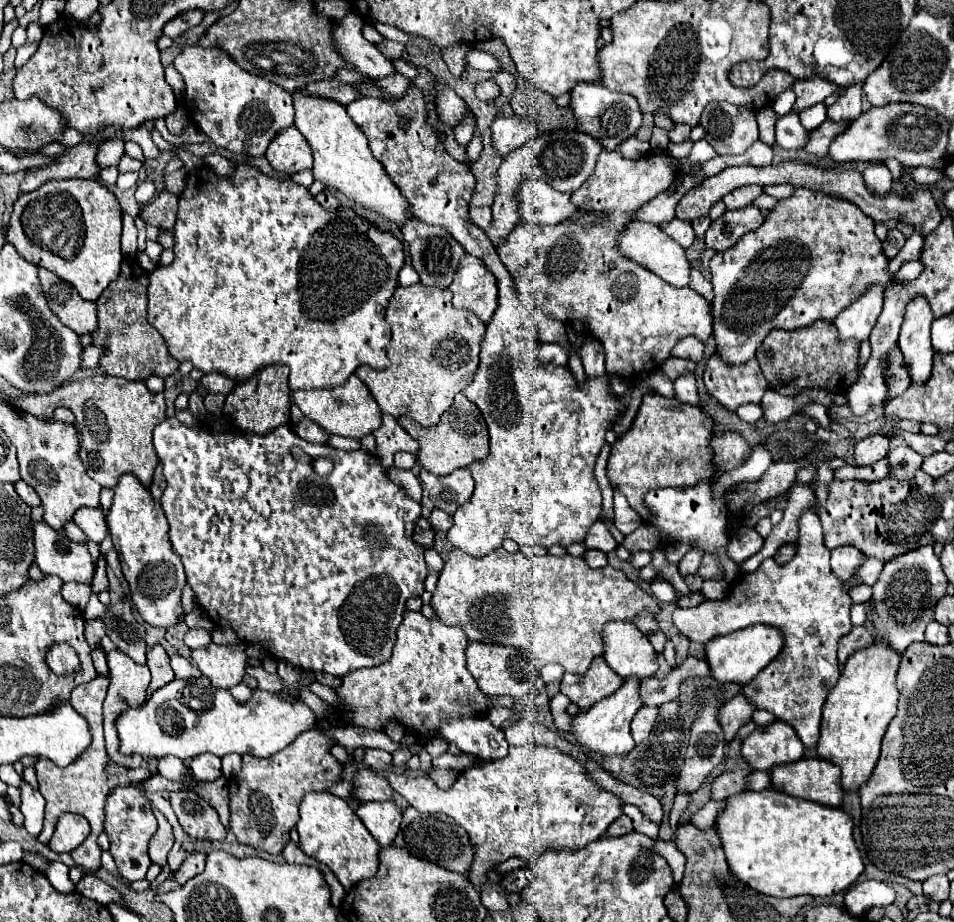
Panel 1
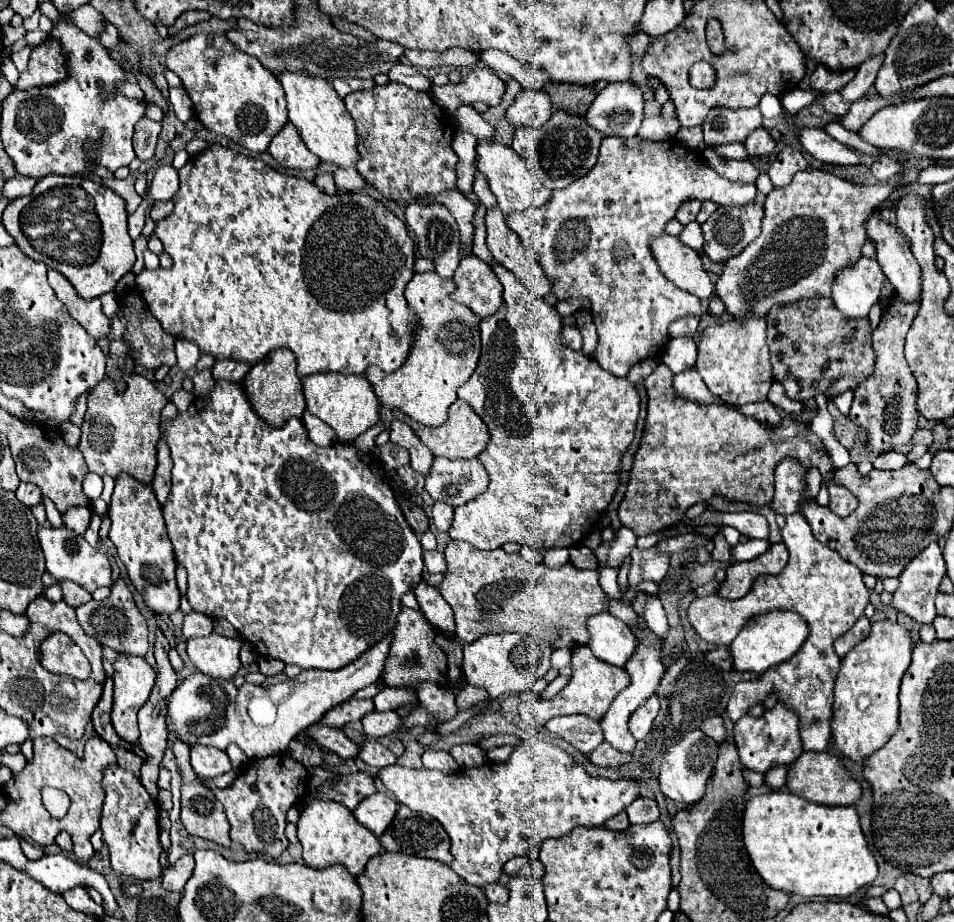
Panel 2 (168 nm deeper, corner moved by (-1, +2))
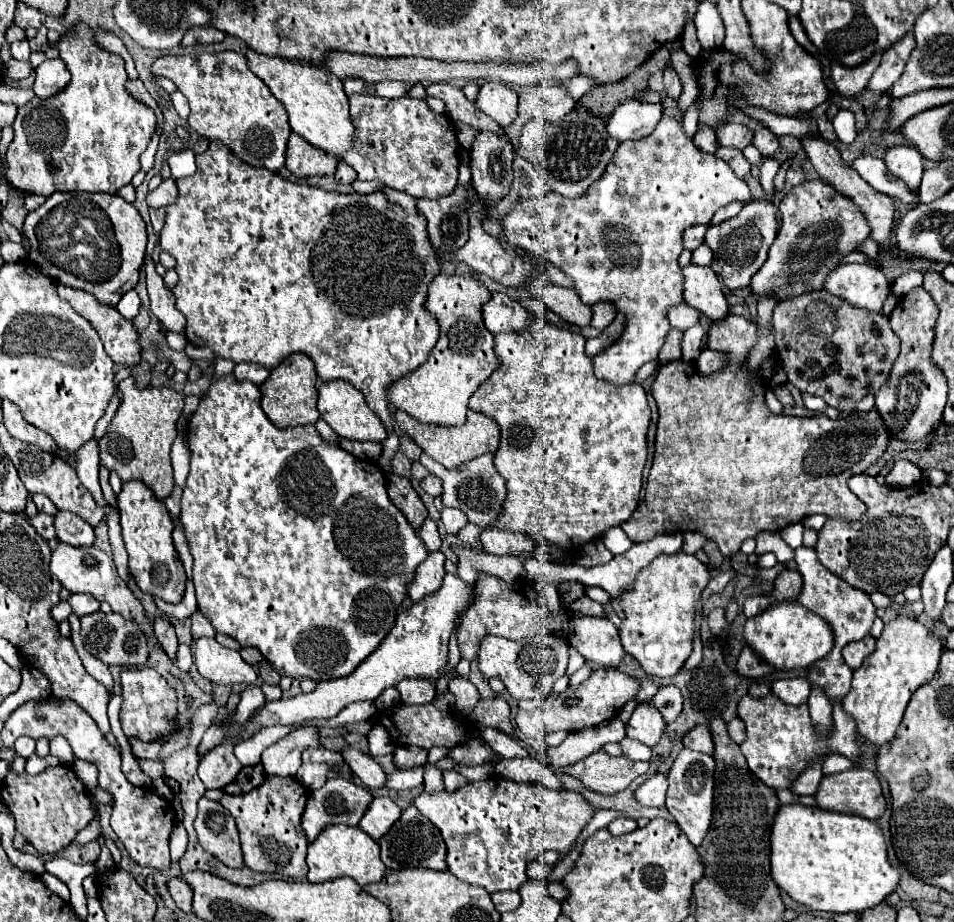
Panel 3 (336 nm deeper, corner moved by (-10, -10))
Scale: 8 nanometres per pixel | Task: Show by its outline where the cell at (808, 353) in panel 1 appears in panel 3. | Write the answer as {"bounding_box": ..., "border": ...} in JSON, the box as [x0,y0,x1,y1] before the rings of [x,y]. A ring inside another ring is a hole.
{"bounding_box":[772,290,900,412],"border":[[[828,290],[780,300],[774,308],[772,320],[776,354],[784,364],[788,382],[794,384],[800,392],[820,396],[828,406],[840,412],[852,412],[858,400],[862,400],[866,394],[876,394],[882,382],[886,382],[894,358],[900,354],[900,338],[894,334],[884,314],[870,314],[868,310],[848,304],[846,300],[830,294]]]}

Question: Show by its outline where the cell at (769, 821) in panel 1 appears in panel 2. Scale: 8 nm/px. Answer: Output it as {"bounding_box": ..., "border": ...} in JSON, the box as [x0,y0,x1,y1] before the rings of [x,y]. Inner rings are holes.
{"bounding_box":[743,792,877,898],"border":[[[767,792],[751,798],[743,810],[743,844],[757,874],[773,888],[787,894],[847,898],[871,884],[877,876],[877,862],[863,838],[859,816],[853,806],[821,806],[789,792]]]}

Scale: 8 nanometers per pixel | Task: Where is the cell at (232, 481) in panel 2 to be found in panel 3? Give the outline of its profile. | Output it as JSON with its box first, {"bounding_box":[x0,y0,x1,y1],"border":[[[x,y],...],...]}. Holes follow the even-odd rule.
{"bounding_box":[180,374,428,680],"border":[[[226,374],[210,384],[202,396],[196,412],[188,420],[188,448],[190,448],[190,474],[184,486],[180,524],[184,526],[190,552],[194,556],[194,584],[198,608],[210,618],[218,634],[226,634],[240,642],[240,646],[258,648],[264,658],[276,668],[278,674],[290,678],[312,678],[312,680],[334,680],[352,674],[352,670],[372,654],[390,628],[396,622],[396,612],[406,598],[406,588],[412,582],[416,568],[426,560],[428,550],[410,526],[406,516],[390,502],[386,492],[384,472],[378,464],[358,460],[336,444],[326,442],[314,424],[278,428],[274,426],[260,408],[262,392],[258,386],[246,380],[236,380],[234,374]]]}

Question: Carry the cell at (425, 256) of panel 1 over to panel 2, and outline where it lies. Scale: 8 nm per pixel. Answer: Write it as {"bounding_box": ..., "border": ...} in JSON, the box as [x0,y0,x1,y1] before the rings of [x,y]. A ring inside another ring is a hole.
{"bounding_box":[405,204,461,280],"border":[[[411,204],[405,208],[405,224],[407,228],[411,230],[411,234],[415,236],[417,240],[417,250],[423,258],[429,258],[433,260],[435,264],[435,272],[449,280],[453,278],[457,266],[459,266],[459,260],[461,260],[461,252],[459,252],[459,246],[461,246],[461,240],[459,240],[459,228],[457,228],[457,222],[453,218],[453,214],[441,206],[441,204],[433,204],[433,206],[421,206],[421,204]]]}

